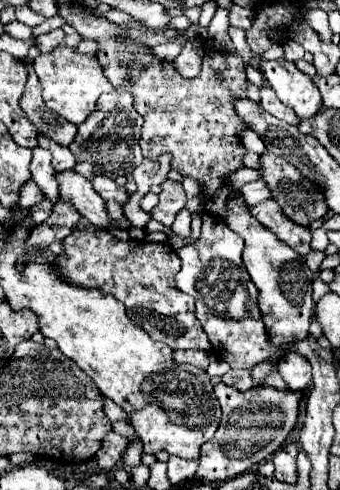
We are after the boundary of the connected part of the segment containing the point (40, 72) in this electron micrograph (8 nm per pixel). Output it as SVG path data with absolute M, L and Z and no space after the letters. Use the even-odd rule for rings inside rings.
M58 45L52 53L38 55L34 59L34 71L44 87L44 103L54 109L60 117L68 119L74 125L80 125L86 121L86 117L94 111L96 99L104 91L112 91L112 85L108 77L104 75L104 69L98 63L98 57L90 57L84 53L78 53L76 49L68 45Z

